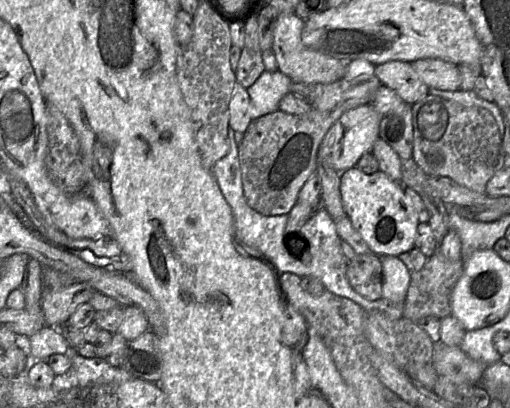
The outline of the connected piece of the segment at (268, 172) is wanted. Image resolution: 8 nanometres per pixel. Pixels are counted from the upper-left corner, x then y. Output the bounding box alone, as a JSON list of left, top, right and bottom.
[238,75,382,216]

